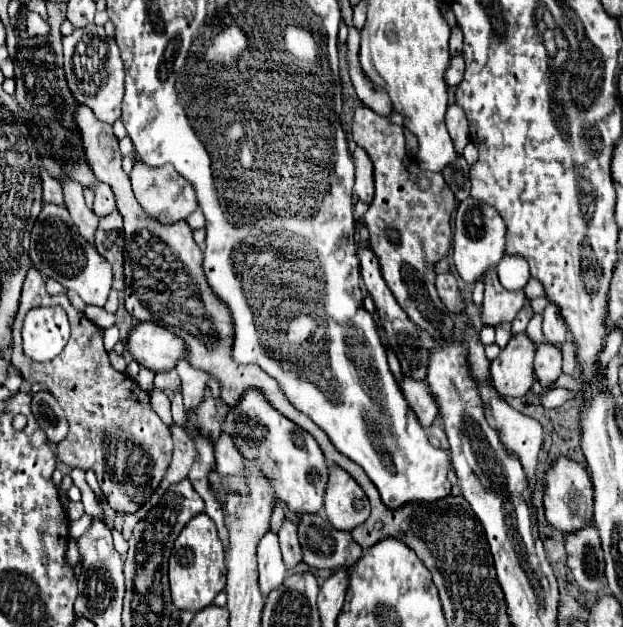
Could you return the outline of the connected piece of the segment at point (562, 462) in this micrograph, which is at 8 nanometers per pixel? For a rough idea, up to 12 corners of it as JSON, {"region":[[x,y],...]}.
{"region":[[558,457],[544,471],[544,511],[562,533],[592,521],[586,469]]}

